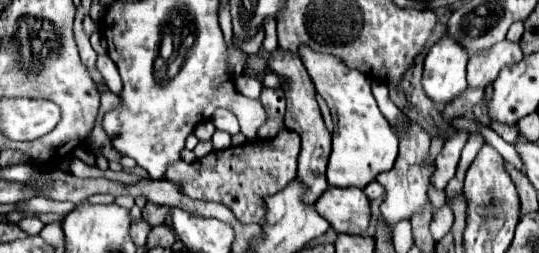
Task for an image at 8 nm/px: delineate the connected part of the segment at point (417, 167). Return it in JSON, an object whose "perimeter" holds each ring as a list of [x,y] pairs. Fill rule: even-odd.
{"perimeter":[[[404,116],[404,122],[408,124],[408,132],[402,134],[398,128],[394,128],[394,132],[398,134],[400,140],[400,152],[396,158],[396,164],[392,166],[392,170],[380,174],[376,180],[384,186],[386,190],[386,198],[380,204],[380,212],[382,212],[382,220],[394,228],[396,222],[404,220],[404,218],[412,218],[428,200],[428,182],[430,176],[434,174],[434,162],[430,160],[430,136],[428,132],[414,120],[410,120],[408,116]]]}

